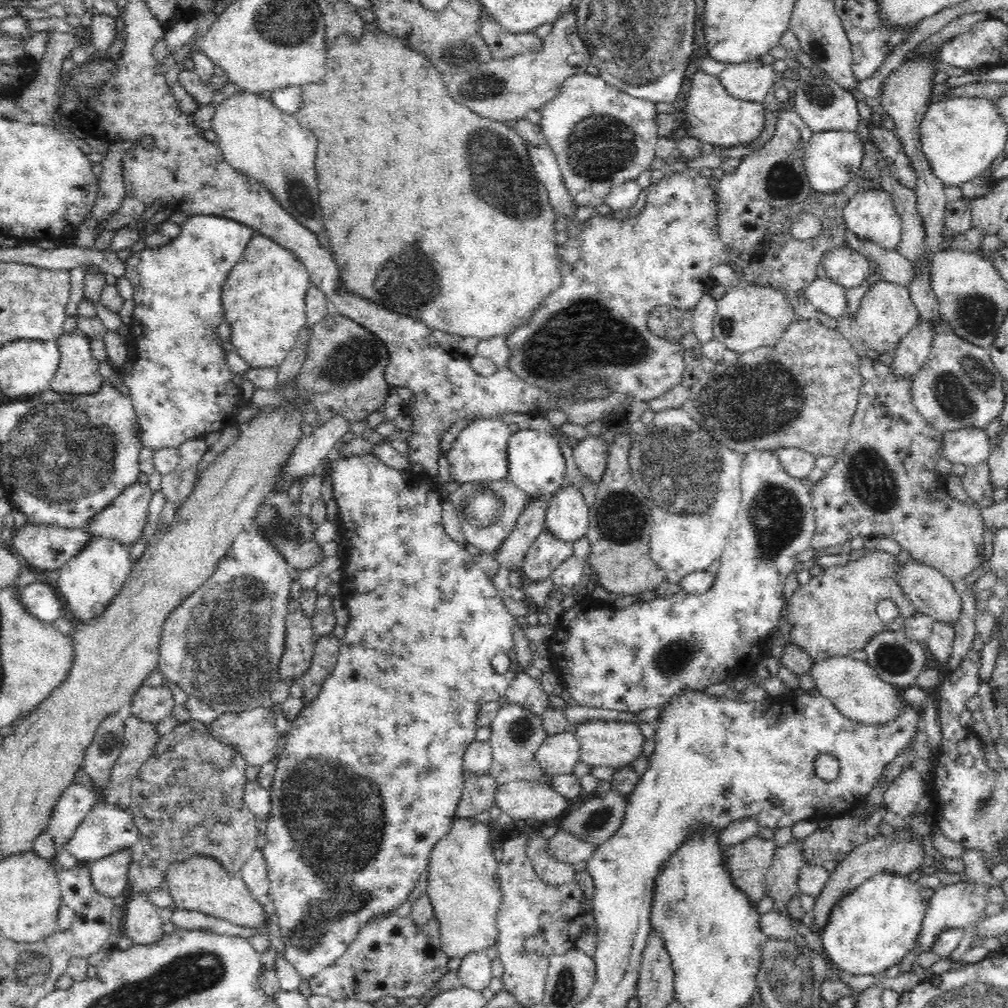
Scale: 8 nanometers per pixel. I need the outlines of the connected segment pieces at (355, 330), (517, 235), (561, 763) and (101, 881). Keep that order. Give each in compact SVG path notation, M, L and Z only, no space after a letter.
M333 310L326 318L314 324L313 331L314 336L309 344L306 363L299 372L298 385L304 388L304 391L310 391L311 388L312 391L316 391L314 409L318 411L321 421L327 421L332 416L344 413L352 422L356 422L381 410L391 390L391 385L386 381L386 369L391 361L387 344L369 328Z
M366 34L352 44L346 37L338 37L328 46L328 72L324 80L302 86L304 104L294 116L302 126L308 126L318 136L316 176L320 188L320 208L324 218L324 230L328 232L330 252L338 266L338 289L370 301L401 315L425 322L431 330L441 330L461 337L474 336L490 340L495 336L508 338L518 328L532 322L543 300L563 287L562 259L556 242L556 214L550 202L546 185L539 180L526 151L526 143L510 123L482 118L472 110L446 96L445 77L442 76L424 55L404 46L402 41L387 34Z
M564 731L559 734L550 735L547 741L538 749L537 758L547 772L565 775L574 772L576 765L581 762L582 743L574 731Z
M125 847L98 859L92 866L94 887L102 895L118 897L130 884L132 870L132 847Z

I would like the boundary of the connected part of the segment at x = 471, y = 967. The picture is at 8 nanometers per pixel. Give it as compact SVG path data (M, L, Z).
M484 952L466 955L458 973L462 978L463 987L482 993L486 988L490 989L490 982L494 978L492 960Z

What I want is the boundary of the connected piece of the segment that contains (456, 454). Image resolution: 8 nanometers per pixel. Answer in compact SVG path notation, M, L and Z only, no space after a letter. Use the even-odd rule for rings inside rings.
M478 419L460 432L446 456L452 480L463 485L485 481L499 481L509 478L508 448L513 432L503 419Z

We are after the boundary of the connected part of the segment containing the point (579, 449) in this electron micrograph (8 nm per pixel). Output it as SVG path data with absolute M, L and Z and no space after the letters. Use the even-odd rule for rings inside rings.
M587 436L582 441L573 446L573 457L578 468L587 474L593 482L599 483L603 479L603 474L608 468L608 459L612 454L614 442L609 443L602 436Z

